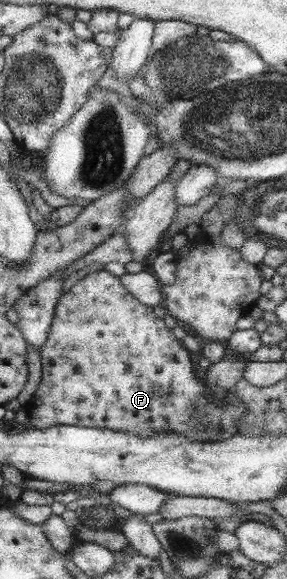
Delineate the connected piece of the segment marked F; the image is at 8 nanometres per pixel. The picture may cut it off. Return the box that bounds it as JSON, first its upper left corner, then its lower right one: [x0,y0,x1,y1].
[25,270,247,442]

